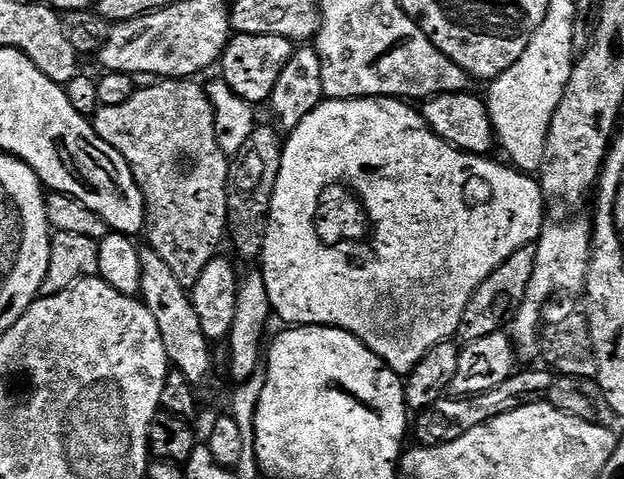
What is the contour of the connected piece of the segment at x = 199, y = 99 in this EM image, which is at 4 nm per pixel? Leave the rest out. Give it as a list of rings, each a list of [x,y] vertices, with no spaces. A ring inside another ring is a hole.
[[[160,79],[156,85],[137,88],[126,103],[118,107],[100,105],[91,118],[96,130],[108,148],[119,153],[130,167],[136,185],[144,196],[147,244],[174,271],[174,279],[191,290],[198,283],[198,275],[217,256],[220,240],[225,240],[228,227],[226,187],[230,157],[220,150],[215,137],[215,114],[205,90],[192,79]]]

